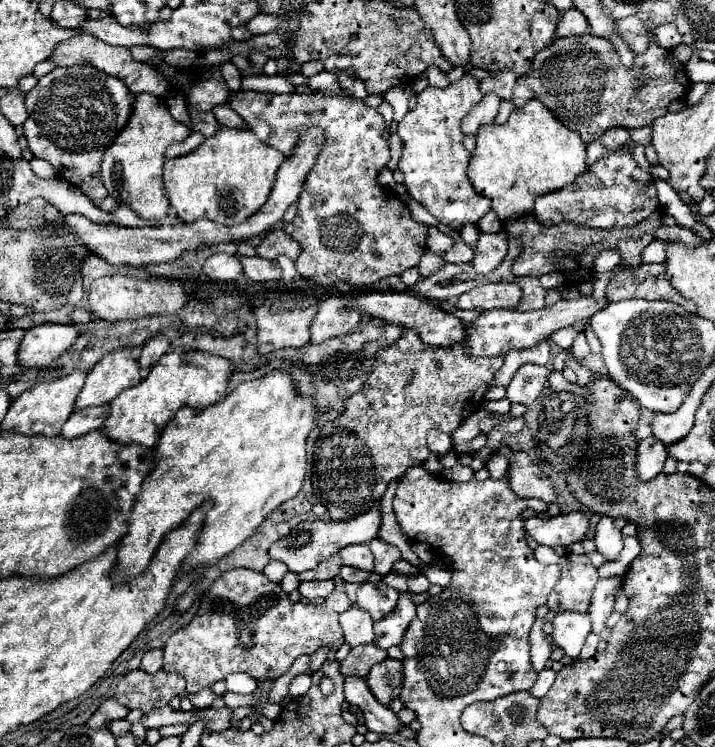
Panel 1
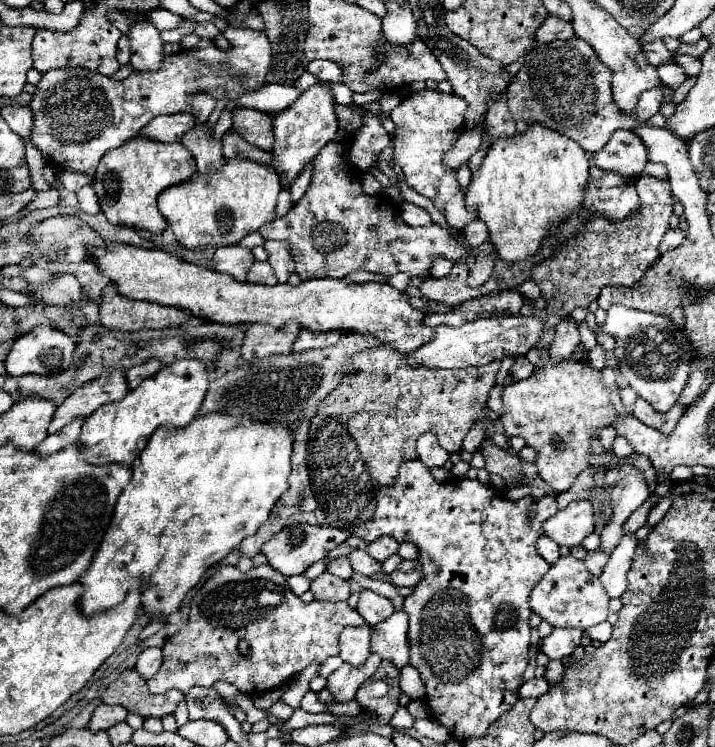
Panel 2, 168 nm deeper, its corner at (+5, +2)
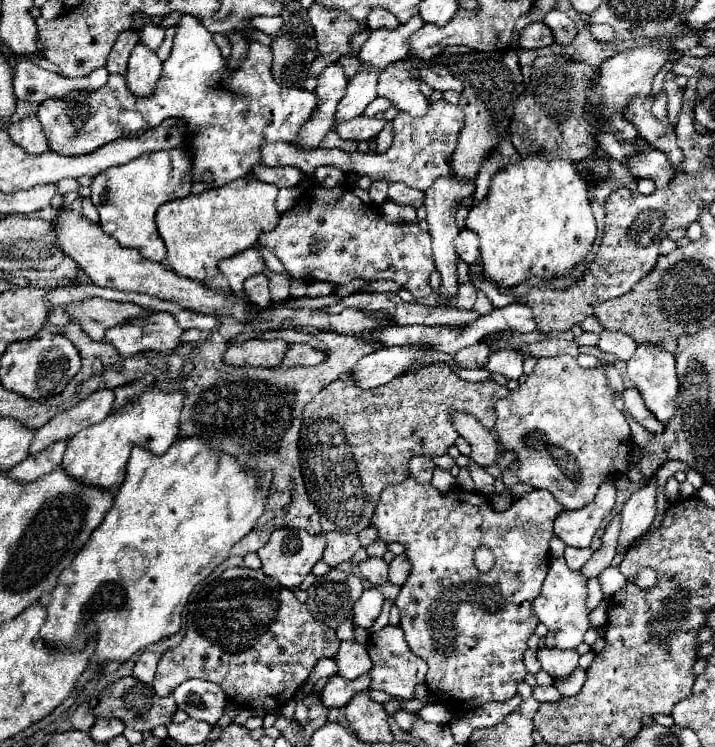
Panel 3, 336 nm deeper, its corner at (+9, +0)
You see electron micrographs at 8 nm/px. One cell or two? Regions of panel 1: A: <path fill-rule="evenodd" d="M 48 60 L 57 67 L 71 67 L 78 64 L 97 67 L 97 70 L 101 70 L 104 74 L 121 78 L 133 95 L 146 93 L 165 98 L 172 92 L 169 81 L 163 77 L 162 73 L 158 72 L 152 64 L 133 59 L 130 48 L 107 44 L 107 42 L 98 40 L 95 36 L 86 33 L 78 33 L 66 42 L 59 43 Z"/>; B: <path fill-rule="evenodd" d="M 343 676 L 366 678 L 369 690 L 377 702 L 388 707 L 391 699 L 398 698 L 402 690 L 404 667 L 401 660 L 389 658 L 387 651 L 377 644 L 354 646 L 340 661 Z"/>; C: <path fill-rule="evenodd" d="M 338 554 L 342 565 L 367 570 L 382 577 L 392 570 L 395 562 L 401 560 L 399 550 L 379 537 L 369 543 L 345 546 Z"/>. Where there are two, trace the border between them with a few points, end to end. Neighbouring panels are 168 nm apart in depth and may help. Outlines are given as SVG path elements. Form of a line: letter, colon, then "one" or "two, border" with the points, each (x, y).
A: one
B: two, border (387, 657), (378, 661), (368, 671), (366, 677)
C: two, border (368, 543), (368, 548), (373, 556), (372, 572)

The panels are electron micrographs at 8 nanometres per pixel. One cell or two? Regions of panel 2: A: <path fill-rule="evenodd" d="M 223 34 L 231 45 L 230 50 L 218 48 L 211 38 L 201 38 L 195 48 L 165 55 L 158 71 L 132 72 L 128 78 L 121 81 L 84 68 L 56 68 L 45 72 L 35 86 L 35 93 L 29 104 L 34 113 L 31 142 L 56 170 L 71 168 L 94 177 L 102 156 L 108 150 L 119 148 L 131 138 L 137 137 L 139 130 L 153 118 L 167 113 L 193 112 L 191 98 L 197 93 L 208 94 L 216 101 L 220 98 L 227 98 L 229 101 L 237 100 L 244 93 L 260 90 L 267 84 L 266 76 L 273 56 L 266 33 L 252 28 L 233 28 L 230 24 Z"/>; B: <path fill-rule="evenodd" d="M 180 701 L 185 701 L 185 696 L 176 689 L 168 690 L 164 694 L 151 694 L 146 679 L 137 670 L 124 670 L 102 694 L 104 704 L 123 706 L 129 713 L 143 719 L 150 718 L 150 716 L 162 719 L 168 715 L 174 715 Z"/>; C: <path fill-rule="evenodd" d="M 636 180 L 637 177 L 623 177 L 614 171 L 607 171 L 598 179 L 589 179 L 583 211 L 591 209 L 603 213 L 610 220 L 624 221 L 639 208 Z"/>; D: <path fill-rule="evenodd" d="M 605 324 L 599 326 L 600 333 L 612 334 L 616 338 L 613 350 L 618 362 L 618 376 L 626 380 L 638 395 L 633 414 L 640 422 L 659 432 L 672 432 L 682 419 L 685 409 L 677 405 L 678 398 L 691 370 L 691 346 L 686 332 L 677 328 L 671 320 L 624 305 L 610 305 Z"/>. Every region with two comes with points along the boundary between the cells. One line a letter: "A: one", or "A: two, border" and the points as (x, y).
A: one
B: one
C: one
D: two, border (637, 397), (640, 396), (658, 411), (666, 411), (676, 405)

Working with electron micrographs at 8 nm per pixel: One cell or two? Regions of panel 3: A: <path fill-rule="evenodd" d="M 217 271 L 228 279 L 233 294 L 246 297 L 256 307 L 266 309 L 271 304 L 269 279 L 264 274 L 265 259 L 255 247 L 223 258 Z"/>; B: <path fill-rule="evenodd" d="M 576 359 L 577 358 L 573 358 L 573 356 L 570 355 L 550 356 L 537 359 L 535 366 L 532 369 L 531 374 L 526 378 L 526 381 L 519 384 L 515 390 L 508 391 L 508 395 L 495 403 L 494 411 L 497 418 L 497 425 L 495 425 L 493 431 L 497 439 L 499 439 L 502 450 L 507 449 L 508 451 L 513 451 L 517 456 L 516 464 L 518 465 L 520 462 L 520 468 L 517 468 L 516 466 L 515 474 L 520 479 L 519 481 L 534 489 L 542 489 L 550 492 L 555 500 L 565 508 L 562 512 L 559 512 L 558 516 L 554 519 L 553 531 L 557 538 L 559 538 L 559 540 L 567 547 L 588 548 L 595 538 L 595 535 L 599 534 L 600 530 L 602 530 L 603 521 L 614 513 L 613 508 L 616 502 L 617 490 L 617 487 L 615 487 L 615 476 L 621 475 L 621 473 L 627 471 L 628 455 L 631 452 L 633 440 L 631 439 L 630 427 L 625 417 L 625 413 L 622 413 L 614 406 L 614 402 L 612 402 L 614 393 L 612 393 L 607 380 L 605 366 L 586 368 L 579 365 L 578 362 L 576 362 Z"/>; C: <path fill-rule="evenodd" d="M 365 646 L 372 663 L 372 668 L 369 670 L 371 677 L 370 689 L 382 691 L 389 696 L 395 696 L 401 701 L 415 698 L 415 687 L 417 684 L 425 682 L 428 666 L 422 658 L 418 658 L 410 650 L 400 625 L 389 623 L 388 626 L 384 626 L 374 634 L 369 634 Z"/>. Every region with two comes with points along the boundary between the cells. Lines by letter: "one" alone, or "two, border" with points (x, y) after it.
A: two, border (263, 273), (251, 275), (242, 283), (245, 296)
B: two, border (614, 477), (607, 476), (597, 487), (594, 497), (584, 506), (572, 510), (564, 509)
C: one

